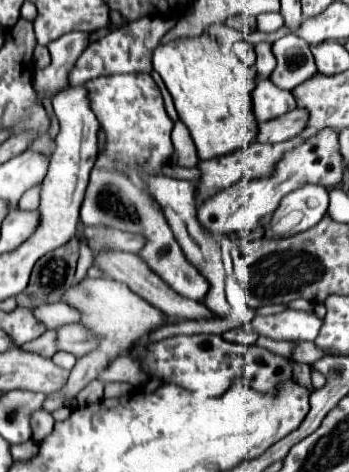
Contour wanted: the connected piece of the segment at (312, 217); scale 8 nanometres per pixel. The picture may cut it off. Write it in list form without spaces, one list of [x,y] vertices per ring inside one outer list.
[[[306,183],[282,197],[270,225],[266,225],[266,237],[286,237],[306,231],[324,217],[326,209],[328,189]]]

